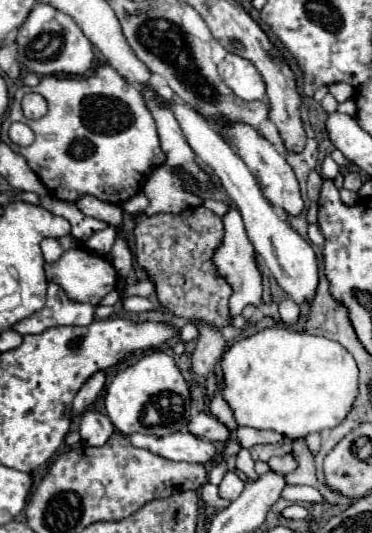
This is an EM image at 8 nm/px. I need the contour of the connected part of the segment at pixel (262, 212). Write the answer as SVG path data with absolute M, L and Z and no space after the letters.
M171 105L171 107L173 107L173 113L175 113L175 117L183 129L183 135L187 137L187 143L191 145L193 153L215 171L215 175L221 179L221 185L227 191L227 195L237 203L241 217L243 217L243 223L245 223L245 229L247 229L247 237L251 239L263 265L271 271L271 275L275 277L279 287L293 301L297 301L297 303L309 301L315 295L315 287L319 283L317 259L315 259L313 247L307 241L303 241L283 221L283 217L279 213L275 213L275 207L263 197L255 177L251 175L251 171L243 163L243 159L231 149L231 145L215 131L215 127L205 117L201 117L199 113L195 113L187 105Z

